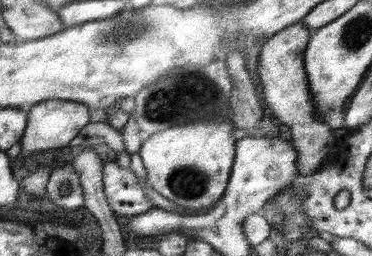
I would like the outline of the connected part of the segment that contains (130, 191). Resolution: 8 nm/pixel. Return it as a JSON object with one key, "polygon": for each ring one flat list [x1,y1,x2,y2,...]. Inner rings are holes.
{"polygon":[[116,161,103,165,102,189,110,210,122,220,155,208,142,189,140,179,132,169,118,166]]}

